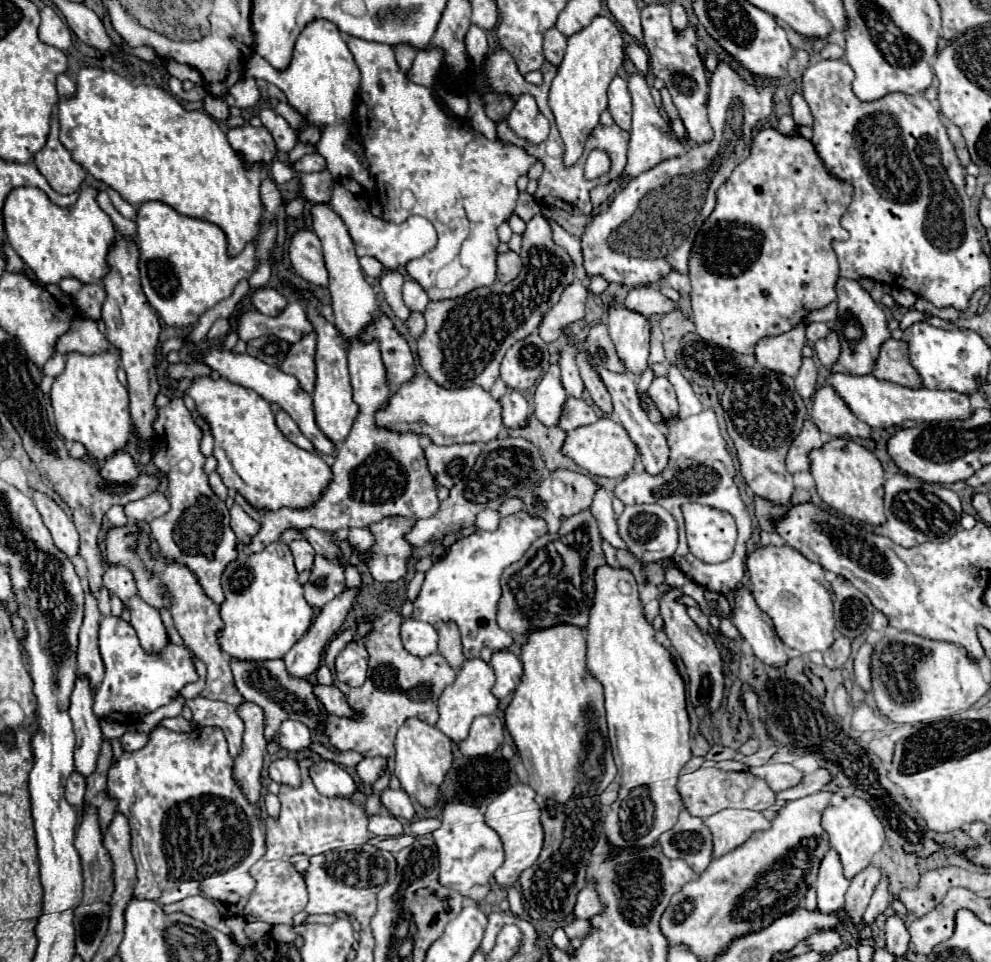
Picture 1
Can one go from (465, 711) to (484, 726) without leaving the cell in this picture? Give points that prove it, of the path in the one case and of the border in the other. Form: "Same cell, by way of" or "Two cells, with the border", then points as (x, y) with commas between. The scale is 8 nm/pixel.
Two cells, with the border (457, 744), (459, 744), (460, 741), (466, 739), (471, 724), (475, 721), (476, 717), (496, 713)

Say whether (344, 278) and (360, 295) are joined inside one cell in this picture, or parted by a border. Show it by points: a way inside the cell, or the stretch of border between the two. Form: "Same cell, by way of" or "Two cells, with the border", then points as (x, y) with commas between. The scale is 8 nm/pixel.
Same cell, by way of (356, 282)

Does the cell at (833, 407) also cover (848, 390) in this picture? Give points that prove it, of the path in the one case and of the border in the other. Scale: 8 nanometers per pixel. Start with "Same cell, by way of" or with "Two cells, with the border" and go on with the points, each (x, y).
Two cells, with the border (825, 382), (836, 389), (837, 396), (840, 396), (841, 400), (844, 400), (845, 404), (852, 410), (852, 413), (860, 419)

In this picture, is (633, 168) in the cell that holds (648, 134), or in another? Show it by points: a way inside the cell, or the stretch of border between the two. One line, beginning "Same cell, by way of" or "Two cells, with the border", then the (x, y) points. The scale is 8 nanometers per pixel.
Same cell, by way of (646, 150)

